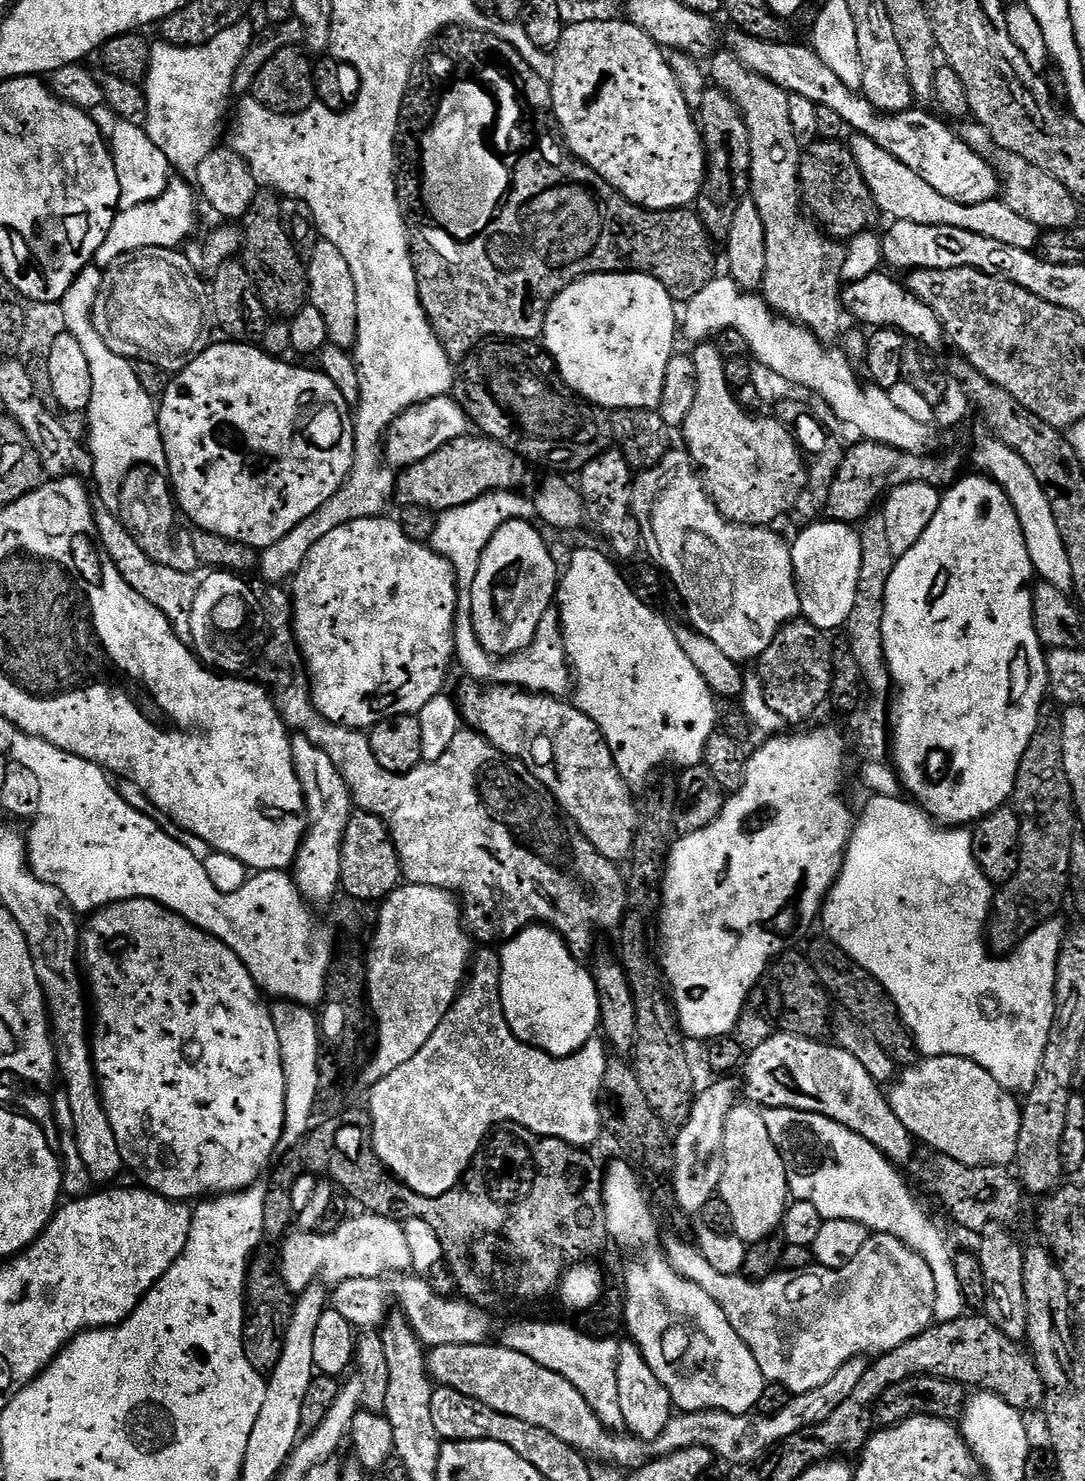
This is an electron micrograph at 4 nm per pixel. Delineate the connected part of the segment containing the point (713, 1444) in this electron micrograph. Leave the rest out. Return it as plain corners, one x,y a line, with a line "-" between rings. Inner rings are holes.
860,1358
846,1362
846,1366
842,1366
842,1370
838,1370
834,1374
834,1378
830,1378
830,1382
826,1382
826,1386
818,1386
818,1390
810,1390
801,1396
793,1395
786,1410
782,1410
782,1414
735,1416
729,1412
713,1412
711,1410
680,1412
673,1415
666,1430
656,1440
651,1441
651,1455
653,1457
666,1456
674,1454
678,1450
686,1450
690,1446
702,1446
709,1448
713,1457
720,1459
721,1456
722,1459
728,1460
729,1465
749,1464
751,1460
760,1459
768,1449
775,1448
780,1441
790,1438
806,1428
815,1428
826,1418
830,1418
830,1414
834,1414
834,1410
838,1410
838,1406
842,1406
842,1402
846,1402
846,1398
850,1398
850,1394
854,1394
854,1386
858,1386
858,1382
862,1382
865,1367
865,1361

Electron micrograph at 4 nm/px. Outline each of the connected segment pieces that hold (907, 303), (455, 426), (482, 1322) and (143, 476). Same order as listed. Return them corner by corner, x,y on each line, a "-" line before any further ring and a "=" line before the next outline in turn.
878,271
861,280
851,281
847,285
849,288
845,287
842,292
843,311
864,324
872,324
873,329
894,328
903,332
908,340
916,340
926,348
939,349
940,339
945,339
946,333
934,310
930,310
926,302
909,292
901,281
899,284
898,281
884,275
883,271
=
451,395
439,396
415,404
389,426
382,445
382,456
393,469
403,470
411,464
422,462
422,458
430,458
434,450
442,450
442,446
469,435
469,432
470,421
459,400
=
416,1279
420,1280
408,1280
401,1286
399,1311
425,1346
433,1349
451,1344
483,1344
491,1337
488,1336
492,1332
492,1320
488,1317
491,1315
485,1309
463,1298
447,1300
424,1281
427,1279
=
141,466
132,468
130,474
126,474
120,491
118,515
134,542
138,542
138,546
142,546
154,562
179,572
194,572
201,567
198,554
194,554
192,532
180,525
181,517
169,477
161,469

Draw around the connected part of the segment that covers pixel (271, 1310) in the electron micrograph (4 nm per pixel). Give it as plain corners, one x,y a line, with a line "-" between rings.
260,1250
253,1255
248,1266
246,1285
246,1315
244,1318
244,1353
261,1374
271,1374
282,1358
286,1346
286,1330
296,1309
294,1293
289,1290
280,1273
280,1262
275,1251

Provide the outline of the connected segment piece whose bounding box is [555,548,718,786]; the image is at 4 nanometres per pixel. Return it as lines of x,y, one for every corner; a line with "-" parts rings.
580,548
569,558
568,569
565,572
563,569
558,580
555,603
560,610
560,625
564,631
566,654
574,669
574,693
576,692
574,703
602,730
624,781
629,786
637,786
636,784
642,783
655,768
660,768
663,764
677,764
677,769
683,770
703,761
706,742
710,742
712,733
718,728
718,707
716,708
718,700
712,687
706,682
706,678
702,678
702,674
698,674
694,662
690,662
690,658
686,658
682,646
678,646
675,627
671,623
668,625
660,617
661,613
657,609
646,606
642,602
638,602
638,598
634,598
627,579
608,561
609,553
604,552
599,552
596,548

